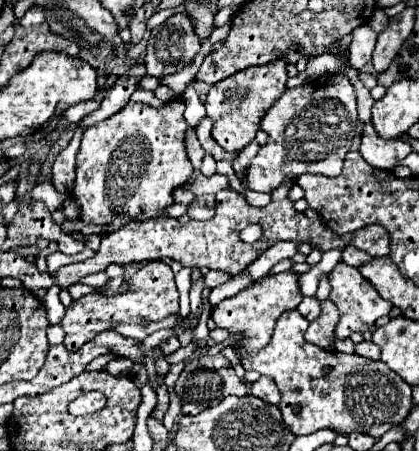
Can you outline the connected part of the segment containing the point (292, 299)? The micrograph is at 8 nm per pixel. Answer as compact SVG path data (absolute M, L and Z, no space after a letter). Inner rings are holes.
M285 271L273 277L263 277L251 287L239 291L235 297L221 301L217 307L213 307L211 318L217 323L217 327L225 327L231 335L243 333L245 339L241 339L239 345L253 355L269 343L277 317L289 309L295 309L301 303L301 299L303 295L299 291L299 275L295 271Z

